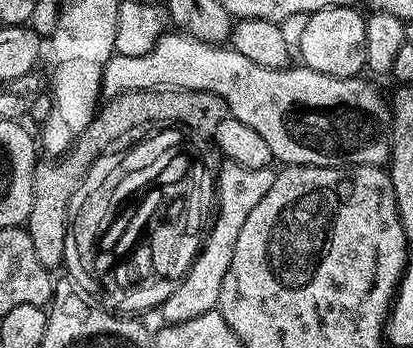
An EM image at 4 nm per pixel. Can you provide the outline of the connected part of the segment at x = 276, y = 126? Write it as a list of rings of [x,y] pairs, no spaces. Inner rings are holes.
[[[168,32],[148,53],[144,56],[124,56],[115,53],[114,57],[108,60],[108,64],[102,73],[101,97],[109,100],[115,98],[117,94],[127,94],[133,90],[207,90],[223,98],[226,101],[226,109],[229,117],[243,121],[248,124],[248,128],[260,132],[260,136],[268,143],[268,148],[272,148],[272,156],[279,163],[292,166],[336,166],[339,164],[349,164],[351,166],[380,166],[385,167],[389,163],[392,155],[392,106],[386,98],[370,82],[365,82],[365,77],[337,78],[321,74],[315,70],[305,68],[287,68],[284,70],[273,70],[272,68],[260,68],[260,64],[252,64],[248,56],[240,56],[240,52],[233,48],[223,48],[222,46],[209,46],[206,42],[196,41],[185,32]]]

